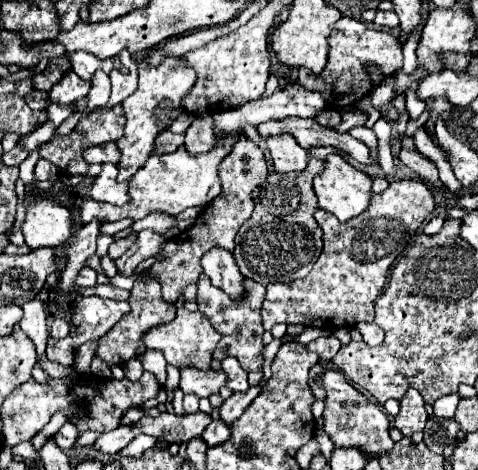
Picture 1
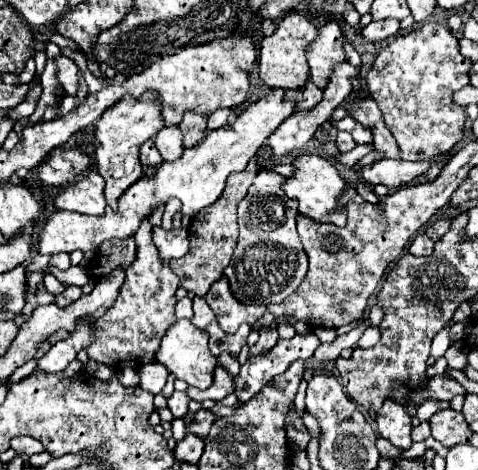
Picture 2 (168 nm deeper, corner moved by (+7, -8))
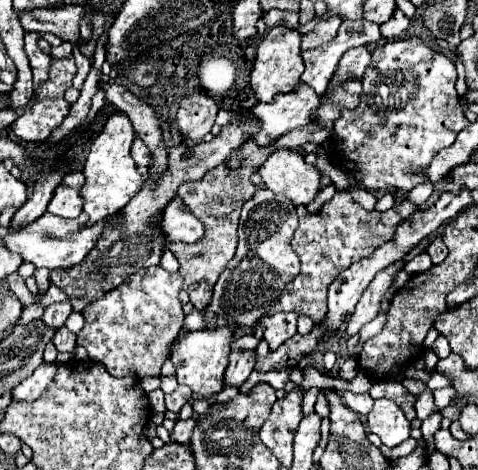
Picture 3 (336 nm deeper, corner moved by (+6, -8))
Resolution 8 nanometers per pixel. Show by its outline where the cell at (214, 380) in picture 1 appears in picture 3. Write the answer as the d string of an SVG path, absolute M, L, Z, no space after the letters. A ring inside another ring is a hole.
M232 352L230 354L230 364L224 372L224 386L234 386L240 388L244 380L250 376L256 364L256 352Z

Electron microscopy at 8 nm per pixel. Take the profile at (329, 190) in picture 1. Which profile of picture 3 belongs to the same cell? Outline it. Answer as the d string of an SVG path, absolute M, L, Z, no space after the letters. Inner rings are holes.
M280 148L268 156L260 166L260 176L266 188L290 198L296 206L310 204L320 192L320 170L316 164L308 164L304 154L288 148Z

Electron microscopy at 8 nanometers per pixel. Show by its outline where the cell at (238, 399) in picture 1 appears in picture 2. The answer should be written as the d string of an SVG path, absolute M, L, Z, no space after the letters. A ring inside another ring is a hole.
M199 410L197 414L193 414L193 420L191 420L191 424L189 424L187 430L189 430L191 434L199 436L199 438L205 438L205 432L209 432L213 420L215 420L215 416L213 416L211 412Z

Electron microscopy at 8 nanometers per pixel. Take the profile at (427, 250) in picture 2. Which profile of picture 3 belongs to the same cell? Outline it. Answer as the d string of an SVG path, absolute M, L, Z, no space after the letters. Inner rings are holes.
M420 252L418 256L414 256L412 260L406 262L404 270L406 270L408 274L418 274L418 272L426 272L430 266L432 266L432 260L430 260L428 252Z

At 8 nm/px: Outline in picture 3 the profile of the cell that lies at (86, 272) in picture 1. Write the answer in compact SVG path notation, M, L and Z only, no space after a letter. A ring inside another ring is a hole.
M58 302L58 304L50 304L50 306L44 310L42 322L46 322L46 324L52 324L52 326L60 328L60 326L64 326L64 322L68 320L70 312L72 312L70 302Z

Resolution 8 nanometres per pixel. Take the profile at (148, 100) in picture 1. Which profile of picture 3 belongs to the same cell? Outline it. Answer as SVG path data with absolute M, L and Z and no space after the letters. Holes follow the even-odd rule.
M124 112L112 114L106 120L100 134L94 138L88 160L84 164L86 184L82 186L82 192L80 192L84 198L84 212L90 216L90 224L118 214L130 202L130 198L136 196L138 190L142 188L144 178L130 156L130 146L134 138L136 138L136 132L132 128L130 118L126 118Z

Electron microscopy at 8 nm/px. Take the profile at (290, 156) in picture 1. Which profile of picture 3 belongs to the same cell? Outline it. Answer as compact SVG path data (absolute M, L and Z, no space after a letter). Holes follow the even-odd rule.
M366 46L350 48L340 58L340 64L338 64L338 68L336 68L334 76L332 76L330 86L342 84L342 80L352 80L352 78L358 80L358 78L362 78L368 64L370 64L370 52L366 50Z

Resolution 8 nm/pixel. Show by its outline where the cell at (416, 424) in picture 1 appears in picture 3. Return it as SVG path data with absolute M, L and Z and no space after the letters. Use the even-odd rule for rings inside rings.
M380 398L368 414L368 430L378 434L380 440L394 448L410 438L410 420L406 420L402 408L394 400Z

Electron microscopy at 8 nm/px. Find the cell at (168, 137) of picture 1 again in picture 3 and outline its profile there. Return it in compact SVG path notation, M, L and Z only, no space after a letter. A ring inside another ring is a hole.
M136 138L132 144L132 158L138 168L146 168L150 162L150 150L146 148L146 144L140 138Z

